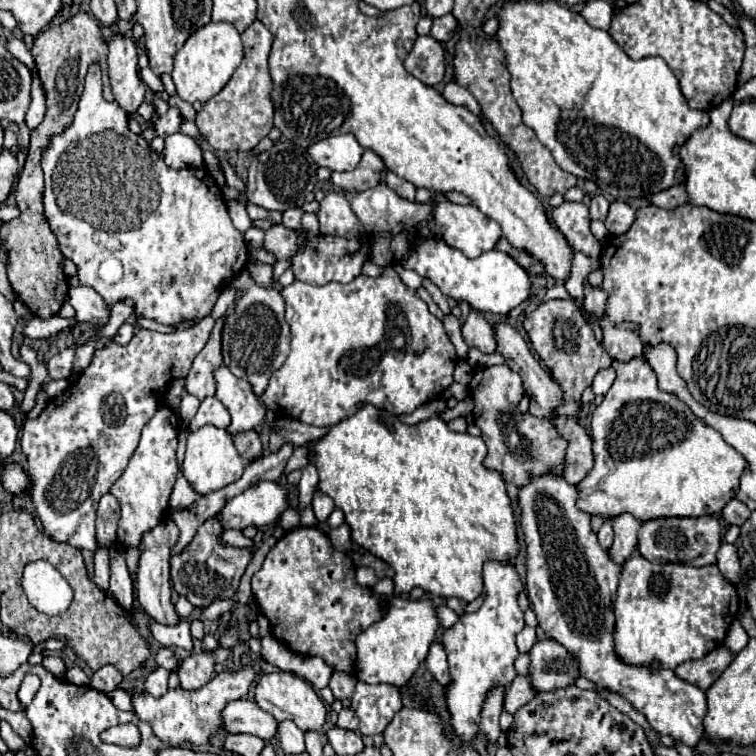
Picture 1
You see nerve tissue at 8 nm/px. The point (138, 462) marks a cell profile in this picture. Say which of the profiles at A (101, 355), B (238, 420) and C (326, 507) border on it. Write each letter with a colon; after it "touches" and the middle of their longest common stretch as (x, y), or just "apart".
A: touches (133, 452)
B: apart
C: apart

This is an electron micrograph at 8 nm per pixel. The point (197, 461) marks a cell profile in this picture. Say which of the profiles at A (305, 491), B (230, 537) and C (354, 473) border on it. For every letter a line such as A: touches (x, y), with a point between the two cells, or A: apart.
A: apart
B: apart
C: apart

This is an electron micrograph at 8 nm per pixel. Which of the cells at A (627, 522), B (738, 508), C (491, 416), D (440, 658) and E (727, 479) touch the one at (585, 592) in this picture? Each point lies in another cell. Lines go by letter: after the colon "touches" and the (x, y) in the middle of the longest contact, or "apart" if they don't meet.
A: touches (613, 558)
B: apart
C: touches (541, 476)
D: apart
E: touches (577, 504)

